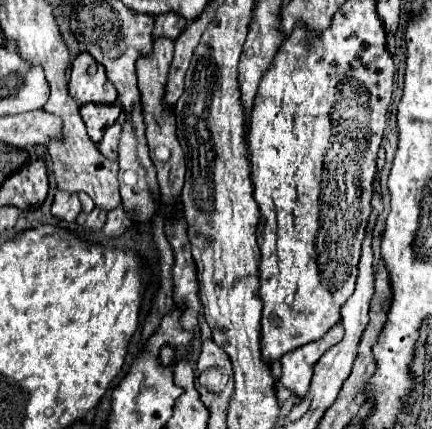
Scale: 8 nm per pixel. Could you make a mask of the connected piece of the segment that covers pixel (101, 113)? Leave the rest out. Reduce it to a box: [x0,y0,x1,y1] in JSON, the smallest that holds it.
[81,103,121,143]

